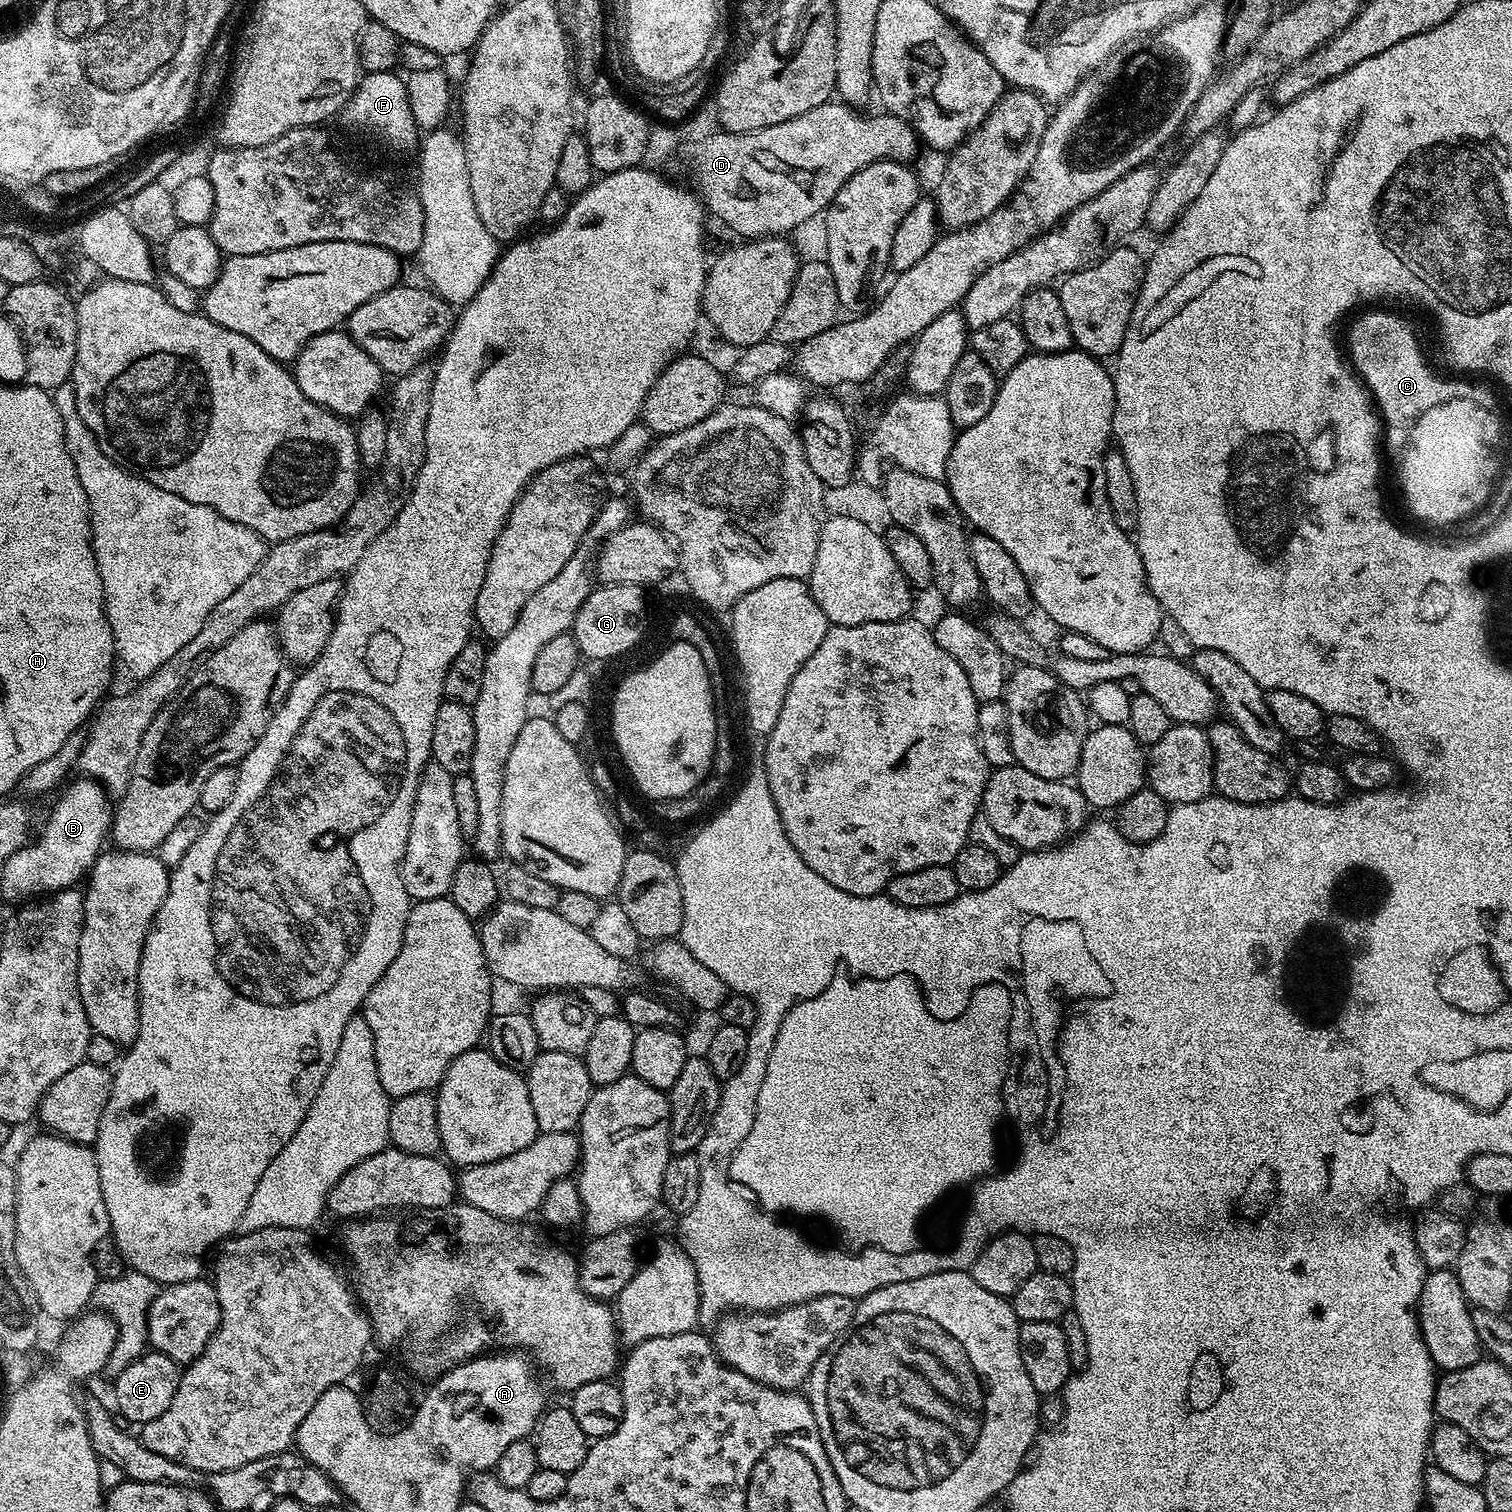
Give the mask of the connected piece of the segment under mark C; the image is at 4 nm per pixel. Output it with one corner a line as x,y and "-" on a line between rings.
1380,306
1373,308
1376,309
1362,313
1348,328
1350,364
1382,417
1382,436
1387,451
1389,448
1393,454
1399,454
1404,451
1410,430
1426,410
1434,410
1434,406
1442,406
1442,402
1459,396
1475,397
1477,392
1474,385
1464,381
1467,379
1451,380
1448,376
1439,376
1428,365
1424,348
1416,337
1416,328
1406,317
1396,312
1383,312

